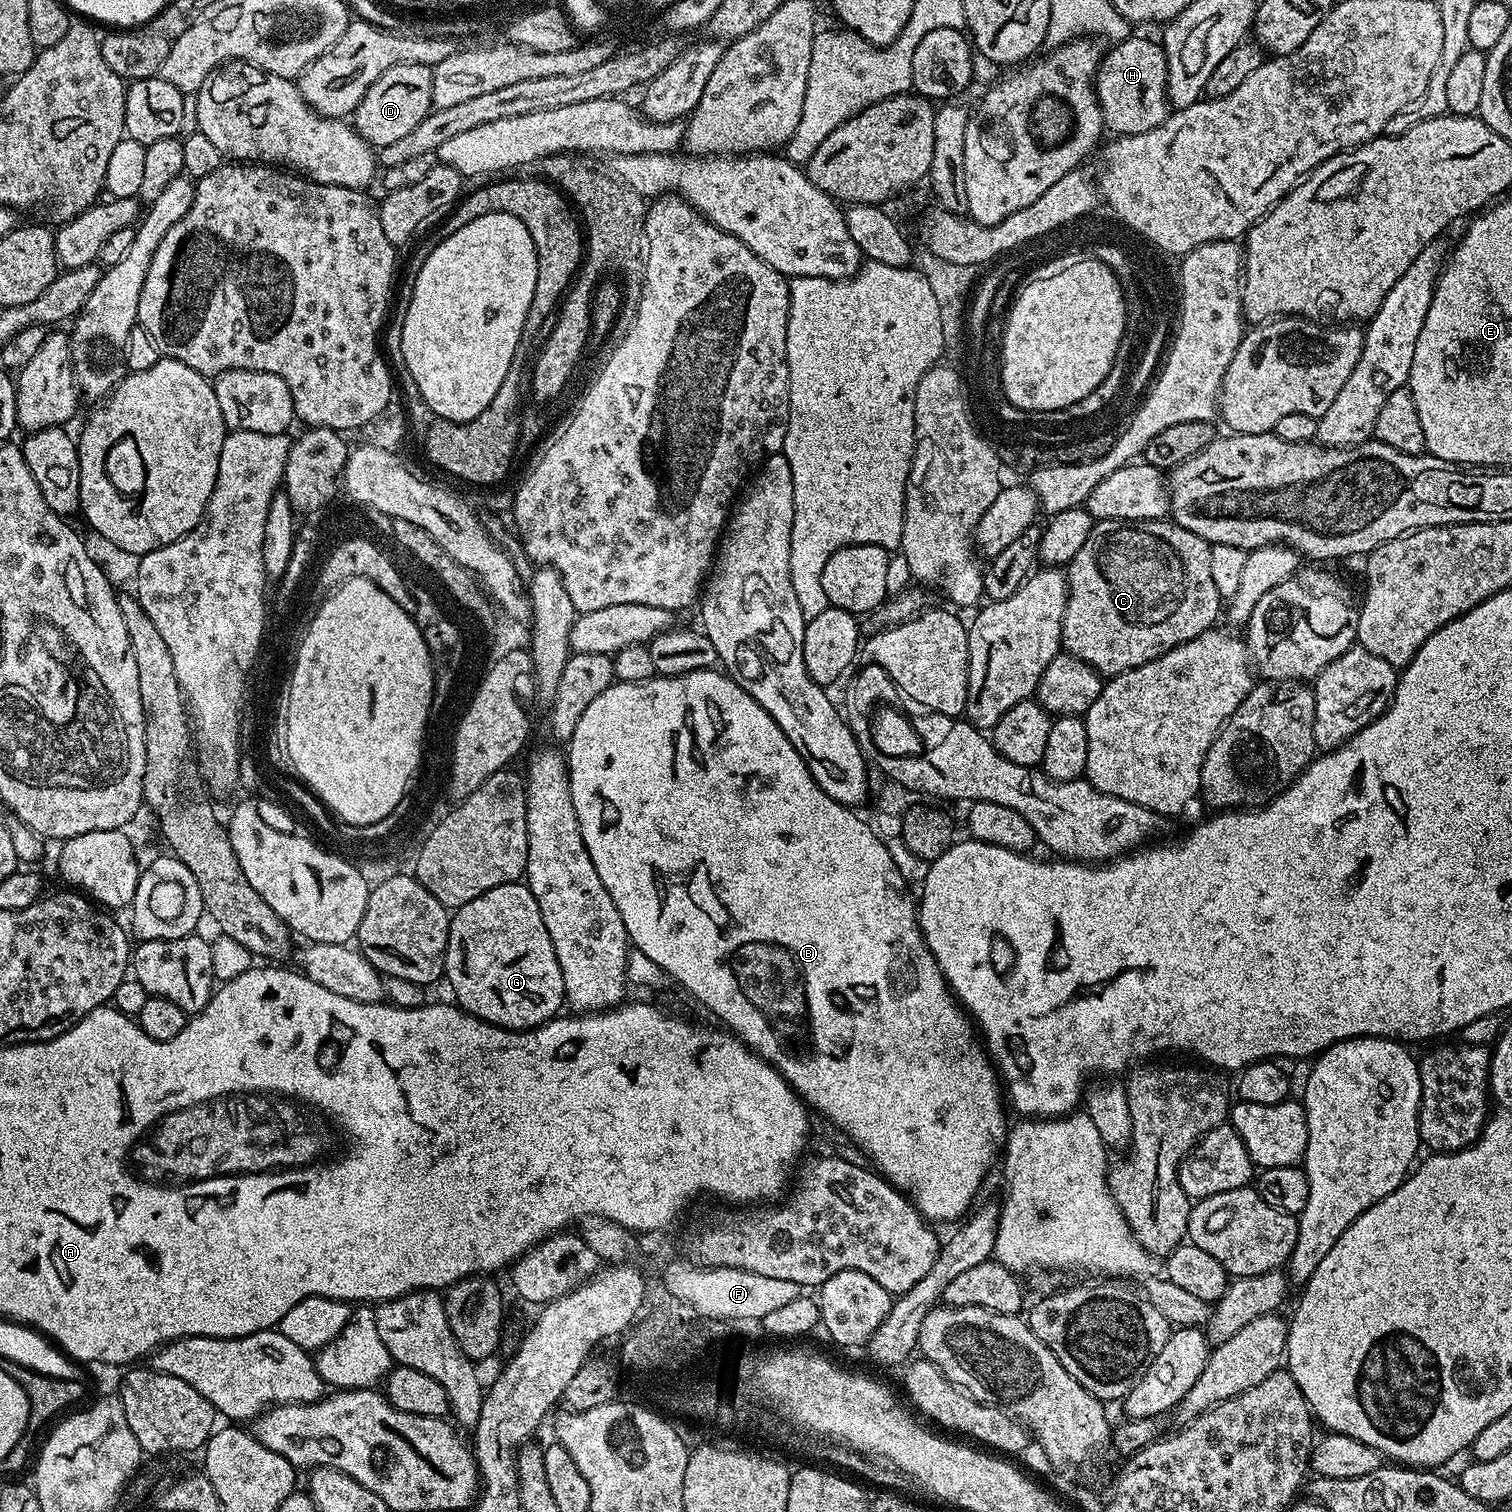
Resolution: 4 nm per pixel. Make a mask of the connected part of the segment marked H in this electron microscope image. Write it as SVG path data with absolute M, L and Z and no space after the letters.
M1130 34L1124 40L1115 41L1112 48L1103 53L1100 69L1096 72L1096 97L1102 110L1104 127L1116 136L1129 136L1130 134L1146 134L1146 130L1154 130L1170 115L1168 103L1168 67L1163 43L1147 40L1144 36Z

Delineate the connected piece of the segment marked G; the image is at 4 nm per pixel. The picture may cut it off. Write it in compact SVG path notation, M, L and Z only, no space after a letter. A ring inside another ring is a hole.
M524 882L494 886L494 890L486 890L486 894L478 894L478 898L466 902L461 908L457 908L451 913L448 922L448 945L444 951L444 976L452 988L452 995L459 1007L470 1013L471 1016L485 1020L487 1024L493 1024L499 1028L511 1028L514 1032L531 1030L538 1027L539 1024L544 1024L547 1020L553 1019L566 1004L562 966L558 964L558 954L554 952L554 942L550 940L550 933L546 930L546 922L542 922L542 910L538 910L538 902L534 902L534 894Z

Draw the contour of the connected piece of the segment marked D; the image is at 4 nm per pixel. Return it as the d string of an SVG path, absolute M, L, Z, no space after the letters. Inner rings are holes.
M399 64L390 66L370 90L358 102L354 113L354 127L356 133L371 144L373 149L379 150L390 146L390 142L410 134L422 118L433 111L432 103L432 68L426 64Z

